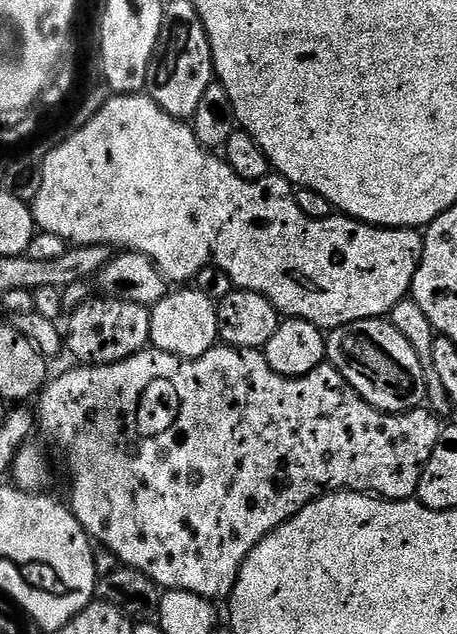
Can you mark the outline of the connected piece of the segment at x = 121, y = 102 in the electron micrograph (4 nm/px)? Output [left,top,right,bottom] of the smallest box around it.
[33,93,423,329]

